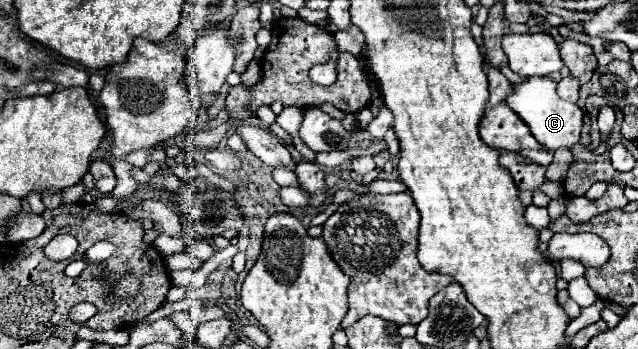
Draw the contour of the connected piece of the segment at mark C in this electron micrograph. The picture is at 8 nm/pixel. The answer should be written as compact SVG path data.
M528 77L524 83L514 85L514 91L506 97L506 103L514 113L530 127L536 141L546 149L560 149L560 147L572 147L580 141L580 129L582 129L582 109L574 103L568 103L558 97L556 93L556 81L550 77Z

